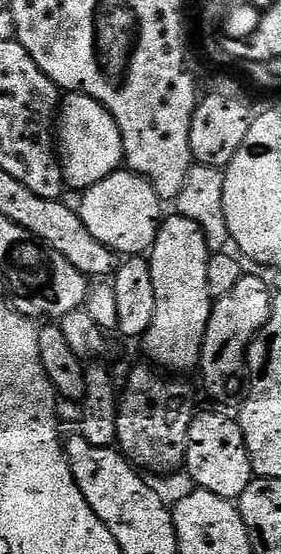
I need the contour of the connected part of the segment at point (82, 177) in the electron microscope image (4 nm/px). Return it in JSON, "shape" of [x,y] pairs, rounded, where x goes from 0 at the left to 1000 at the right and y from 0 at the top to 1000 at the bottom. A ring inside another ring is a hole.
{"shape":[[[306,170],[231,171],[199,220],[199,271],[210,280],[224,330],[302,347],[377,323],[438,294],[438,253],[406,211]]]}

